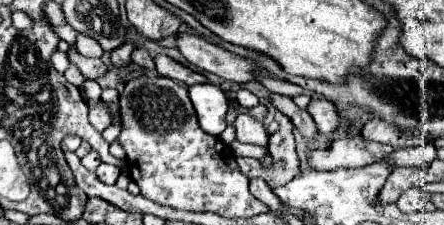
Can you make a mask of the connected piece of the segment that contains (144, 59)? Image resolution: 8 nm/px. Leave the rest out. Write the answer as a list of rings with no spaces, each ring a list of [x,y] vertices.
[[[136,49],[136,51],[132,53],[132,59],[134,59],[136,65],[140,65],[140,67],[144,67],[144,69],[148,69],[148,71],[154,69],[154,61],[152,61],[152,57],[148,55],[146,49]]]

